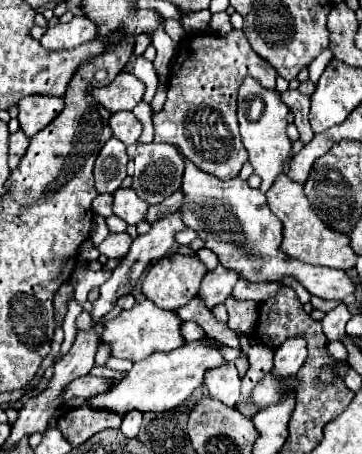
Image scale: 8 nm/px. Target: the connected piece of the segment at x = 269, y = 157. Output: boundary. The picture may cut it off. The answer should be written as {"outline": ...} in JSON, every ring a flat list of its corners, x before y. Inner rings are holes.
{"outline":[[247,77,239,89,239,105,237,105,237,117,239,117,239,127,241,127,241,141,245,145,245,149,249,151,249,163,253,165,253,171,255,175,259,175,263,181,261,181,261,187,259,191,261,193,267,193,267,189,271,189,271,185,275,183,275,177,279,177,283,173,283,167,285,163,289,161,289,155,291,155,291,149,293,149,293,143,291,139,287,137,287,115,289,115,289,107,283,105,283,101,279,99,277,91,269,91,269,89,263,89,255,79],[253,103,261,103,263,109,261,109,261,115,253,117]]}

